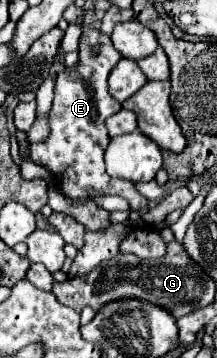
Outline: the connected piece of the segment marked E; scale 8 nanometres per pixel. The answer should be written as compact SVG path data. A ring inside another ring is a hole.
M92 27L84 29L80 41L82 49L78 65L72 71L58 73L56 77L54 103L50 111L50 137L44 143L30 145L32 161L48 167L48 171L56 177L60 191L72 199L88 197L88 189L92 187L104 195L122 195L130 201L134 211L146 211L148 201L138 195L134 183L110 177L104 169L104 151L110 143L104 121L122 109L122 105L108 93L106 79L122 55L114 49L108 35Z

